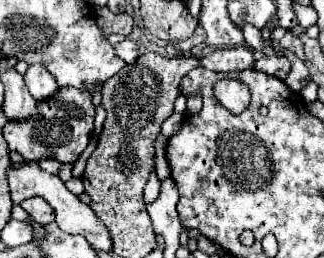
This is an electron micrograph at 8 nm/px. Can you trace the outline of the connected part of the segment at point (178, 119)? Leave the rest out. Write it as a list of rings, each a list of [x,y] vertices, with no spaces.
[[[172,114],[166,122],[164,122],[164,126],[162,126],[162,132],[164,132],[164,136],[166,138],[170,138],[174,132],[178,132],[178,128],[182,126],[182,114]]]

